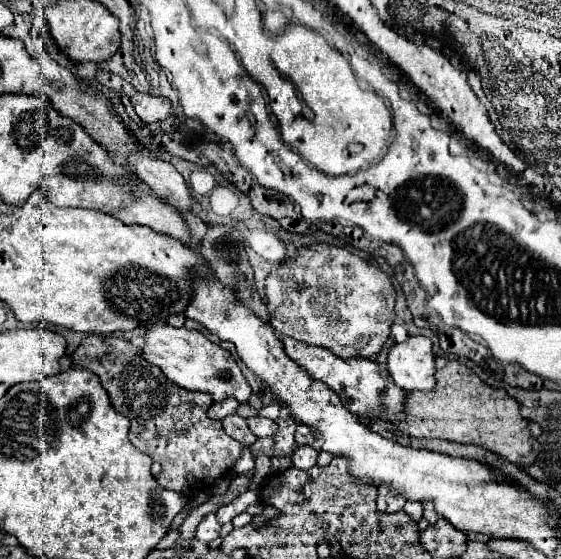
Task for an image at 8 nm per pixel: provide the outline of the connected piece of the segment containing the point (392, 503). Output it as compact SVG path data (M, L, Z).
M378 490L378 510L380 512L398 512L406 504L402 494L390 494L390 490Z

